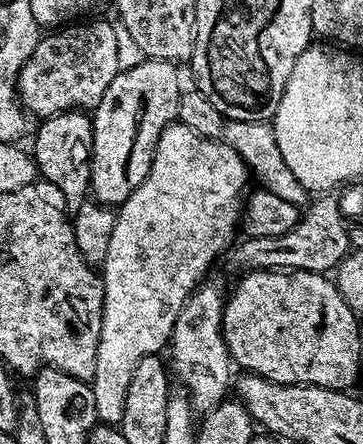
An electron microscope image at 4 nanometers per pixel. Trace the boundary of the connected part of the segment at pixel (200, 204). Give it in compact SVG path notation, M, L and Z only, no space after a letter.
M176 121L163 129L155 149L155 161L151 161L151 173L147 173L143 185L116 208L115 229L111 229L111 245L103 264L103 325L91 380L95 413L102 424L120 424L135 365L139 365L143 357L161 355L168 348L183 305L208 276L205 274L212 269L213 262L230 250L233 230L236 227L238 230L243 219L245 182L250 179L251 172L243 157L221 139L204 139L195 129L187 129L187 125Z

